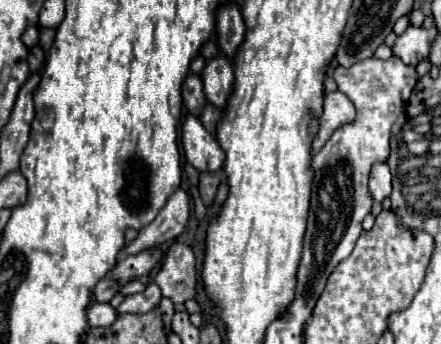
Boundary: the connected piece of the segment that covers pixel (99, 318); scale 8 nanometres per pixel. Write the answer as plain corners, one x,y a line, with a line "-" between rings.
95,302
95,304
89,306
87,316
89,316
89,326
109,328
109,326
117,320
119,312
117,312
111,304
107,304
107,302
105,302
105,304
103,304
103,302

